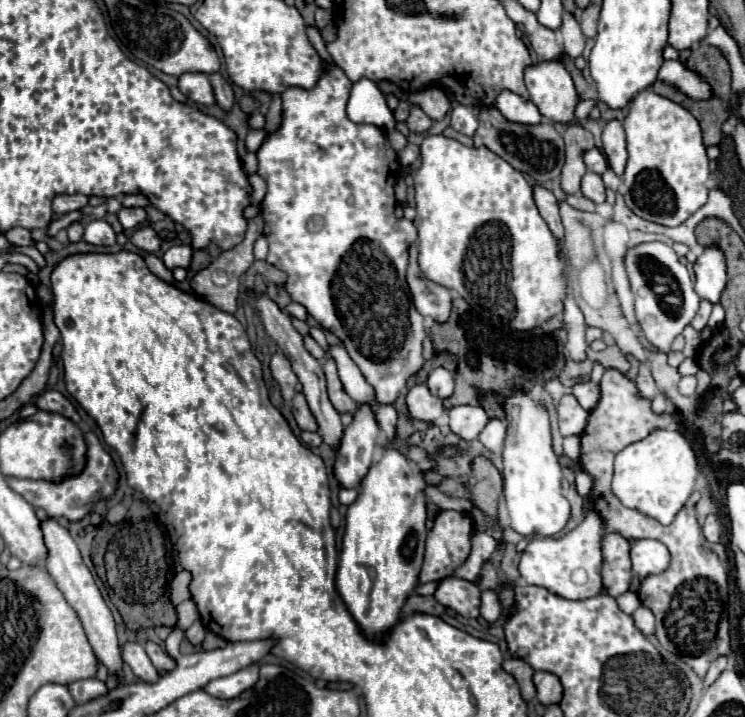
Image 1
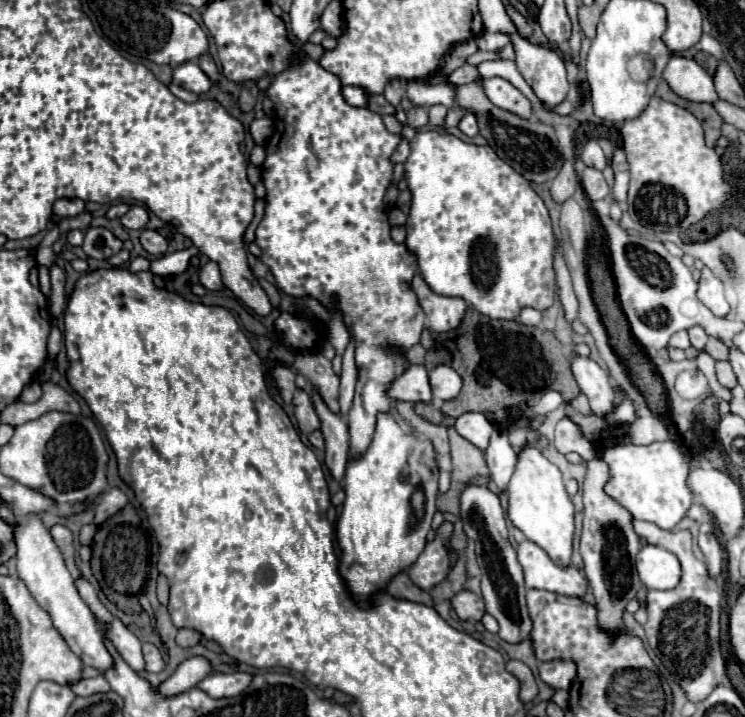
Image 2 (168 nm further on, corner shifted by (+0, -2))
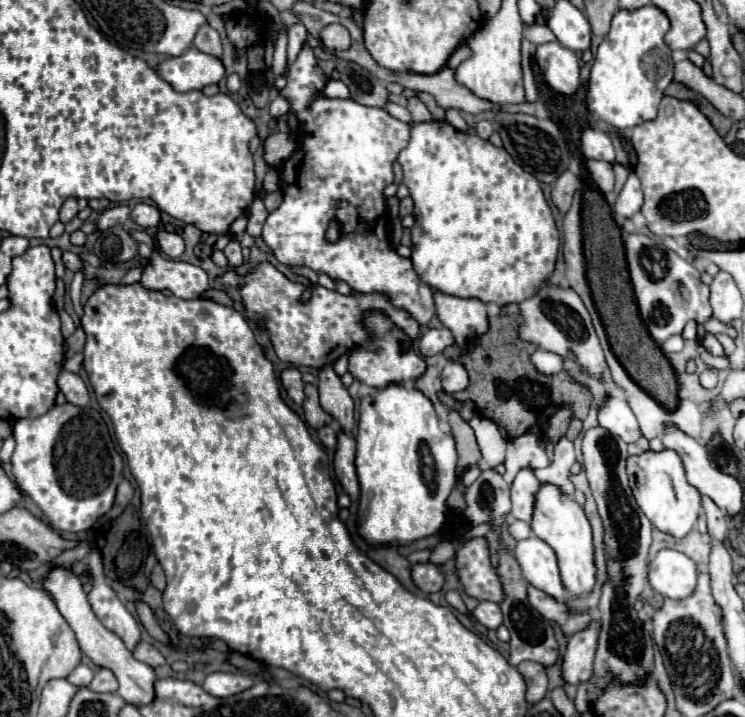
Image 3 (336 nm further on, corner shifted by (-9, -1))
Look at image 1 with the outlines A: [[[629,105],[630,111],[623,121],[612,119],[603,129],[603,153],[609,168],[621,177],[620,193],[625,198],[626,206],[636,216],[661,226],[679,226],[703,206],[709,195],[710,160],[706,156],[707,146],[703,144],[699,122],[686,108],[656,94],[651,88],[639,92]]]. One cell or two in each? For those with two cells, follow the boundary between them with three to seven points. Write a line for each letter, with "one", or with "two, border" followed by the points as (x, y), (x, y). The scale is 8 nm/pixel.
A: two, border (622, 121), (627, 153), (622, 177)

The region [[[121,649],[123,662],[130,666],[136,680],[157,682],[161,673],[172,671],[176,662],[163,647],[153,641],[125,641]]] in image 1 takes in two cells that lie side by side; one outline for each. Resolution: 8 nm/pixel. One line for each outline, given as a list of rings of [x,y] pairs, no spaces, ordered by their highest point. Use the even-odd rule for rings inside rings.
[[[125,641],[121,649],[123,662],[130,666],[136,680],[143,682],[157,682],[161,673],[154,668],[152,662],[146,654],[143,643],[137,641]]]
[[[147,641],[143,643],[143,645],[146,654],[148,654],[154,668],[156,668],[159,673],[169,672],[175,668],[175,660],[167,654],[167,651],[163,649],[163,647],[153,641]]]

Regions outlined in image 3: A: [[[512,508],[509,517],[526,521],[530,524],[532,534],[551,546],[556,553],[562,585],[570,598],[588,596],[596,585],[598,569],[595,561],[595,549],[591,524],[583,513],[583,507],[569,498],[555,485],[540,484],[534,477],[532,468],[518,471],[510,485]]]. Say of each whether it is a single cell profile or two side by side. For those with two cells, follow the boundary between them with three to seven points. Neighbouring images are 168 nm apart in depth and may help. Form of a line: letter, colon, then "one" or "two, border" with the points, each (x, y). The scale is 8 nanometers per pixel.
A: two, border (540, 484), (535, 495), (535, 507), (530, 523)

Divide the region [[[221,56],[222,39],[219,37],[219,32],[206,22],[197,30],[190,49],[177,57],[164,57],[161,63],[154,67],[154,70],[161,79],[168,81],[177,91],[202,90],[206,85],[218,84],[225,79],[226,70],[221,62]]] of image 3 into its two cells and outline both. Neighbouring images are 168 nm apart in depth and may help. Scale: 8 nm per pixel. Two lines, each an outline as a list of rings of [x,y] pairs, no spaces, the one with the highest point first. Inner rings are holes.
[[[207,22],[197,30],[192,46],[203,53],[209,53],[215,57],[222,56],[222,39],[219,37],[219,32]]]
[[[191,46],[182,55],[164,57],[154,70],[177,91],[202,90],[206,85],[218,84],[225,79],[226,70],[221,60]]]

